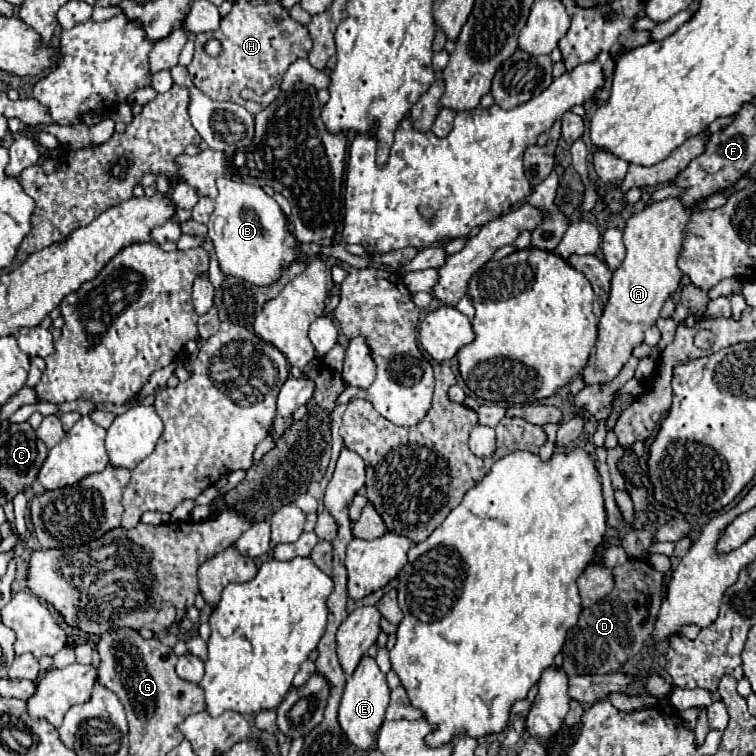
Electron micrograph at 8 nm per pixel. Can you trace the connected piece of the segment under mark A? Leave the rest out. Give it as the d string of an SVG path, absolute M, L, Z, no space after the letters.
M713 193L711 197L693 205L685 205L677 197L667 197L663 201L649 203L645 209L641 209L627 221L627 255L611 279L611 295L599 321L599 339L593 363L583 369L583 379L587 385L611 381L631 357L633 347L643 343L645 329L655 325L661 305L665 303L665 299L671 297L671 293L675 293L681 283L683 273L677 267L677 259L683 249L683 233L691 215L703 209L717 209L725 201L727 199L721 193Z

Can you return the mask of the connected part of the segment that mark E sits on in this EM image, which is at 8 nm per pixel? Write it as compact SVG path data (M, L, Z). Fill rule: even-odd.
M363 657L361 663L357 665L355 673L347 679L341 705L339 705L339 723L347 739L357 747L357 749L371 749L375 741L375 733L379 731L379 725L385 721L385 711L389 705L389 687L385 681L385 675L377 667L375 659Z

